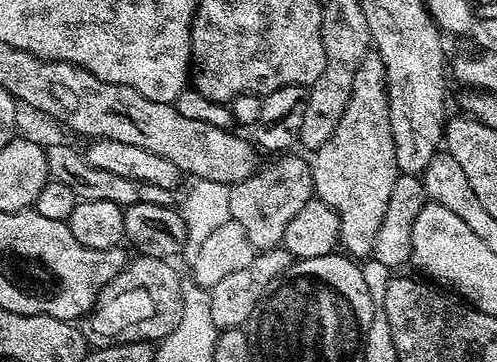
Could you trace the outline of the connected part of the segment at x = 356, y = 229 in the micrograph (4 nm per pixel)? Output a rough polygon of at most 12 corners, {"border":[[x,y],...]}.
{"border":[[370,51],[312,154],[340,248],[372,258],[399,176],[387,71]]}

